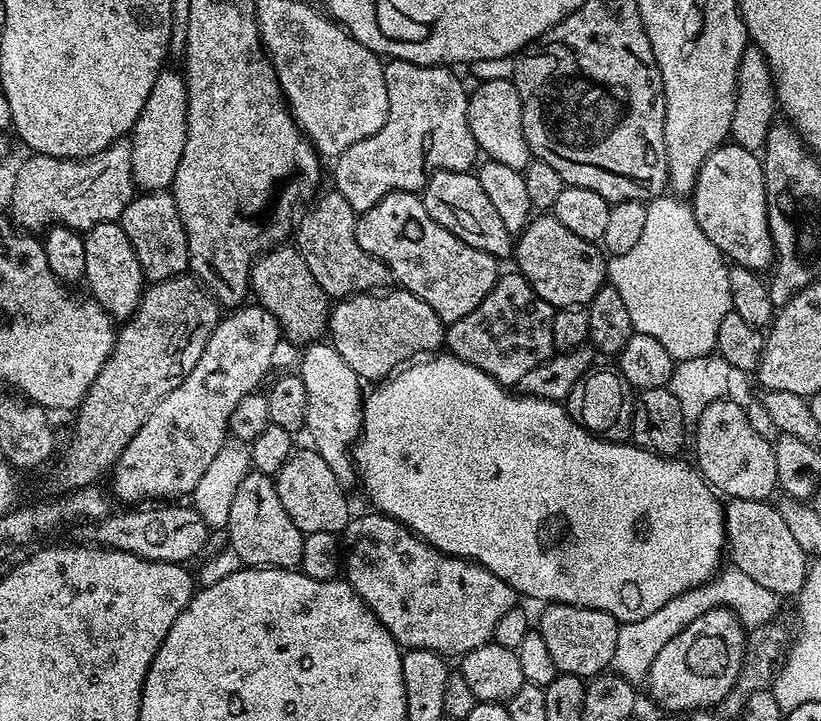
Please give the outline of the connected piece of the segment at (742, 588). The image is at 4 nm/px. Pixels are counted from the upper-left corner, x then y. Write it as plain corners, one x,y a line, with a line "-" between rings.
735,566
726,568
717,571
707,584
699,584
697,588
684,592
678,598
670,598
670,602
666,602
666,606
662,606
659,610
654,610
654,614
646,614
646,618
638,618
638,622
621,623
618,642
614,645
611,671
621,676
623,680
643,681
650,670
650,662
658,658
658,650
662,650
662,646
666,646
666,642
670,642
670,638
674,638
683,628
690,626
694,618
702,618
704,612
715,608
730,609
748,630
757,628
760,624
773,623
777,619
775,616
778,598
775,594
758,586
754,578
742,574
742,570
738,570

